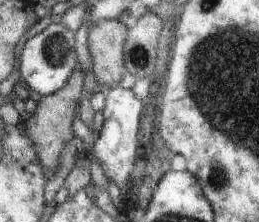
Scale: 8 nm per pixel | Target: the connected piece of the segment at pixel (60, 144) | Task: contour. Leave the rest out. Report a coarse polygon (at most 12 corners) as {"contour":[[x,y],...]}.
{"contour":[[79,64],[66,86],[43,97],[24,134],[48,176],[75,135]]}

